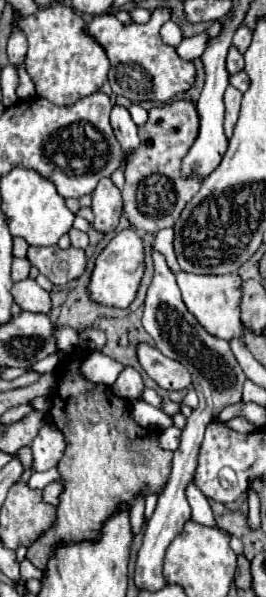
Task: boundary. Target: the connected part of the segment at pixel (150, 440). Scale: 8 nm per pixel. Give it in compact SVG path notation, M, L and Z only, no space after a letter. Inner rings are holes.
M73 358L69 364L59 366L59 388L51 396L53 406L49 420L63 432L67 450L57 466L65 490L59 498L59 516L55 528L51 528L47 536L39 538L27 552L27 560L43 572L47 570L47 562L59 542L77 544L85 540L99 540L105 520L119 512L121 504L131 506L139 494L159 494L171 472L173 452L159 448L159 434L153 430L145 432L131 416L129 440L119 418L119 412L127 410L129 402L115 396L107 386L87 382L79 374L79 364L81 358Z

